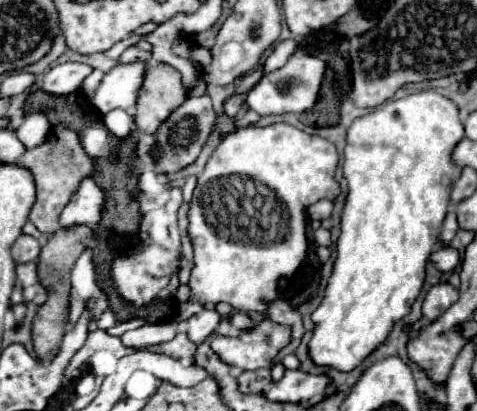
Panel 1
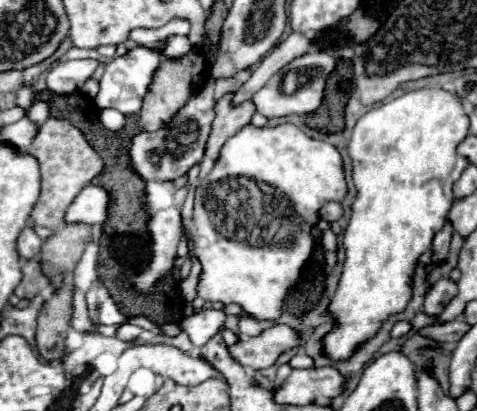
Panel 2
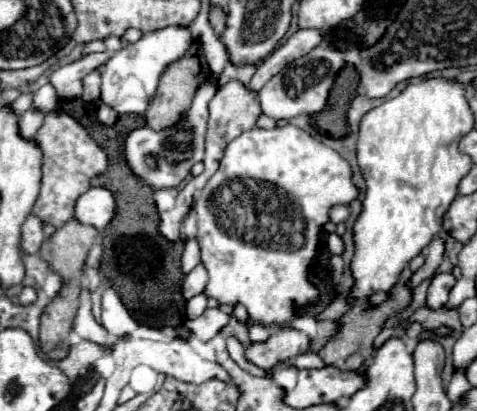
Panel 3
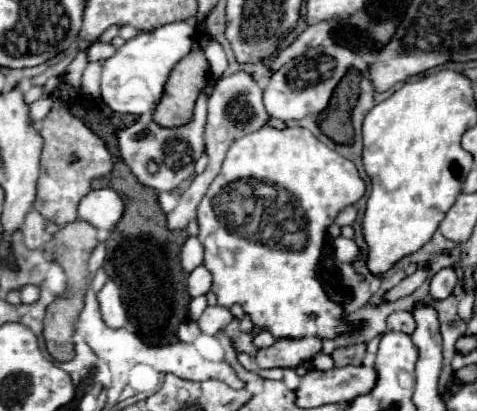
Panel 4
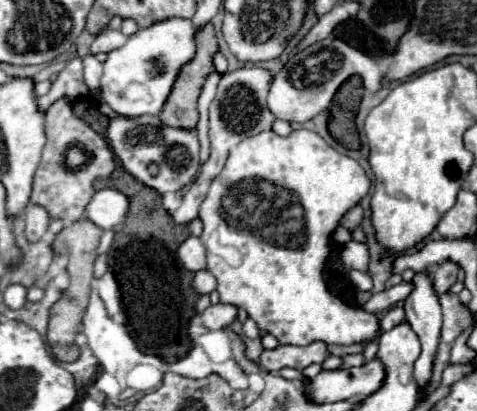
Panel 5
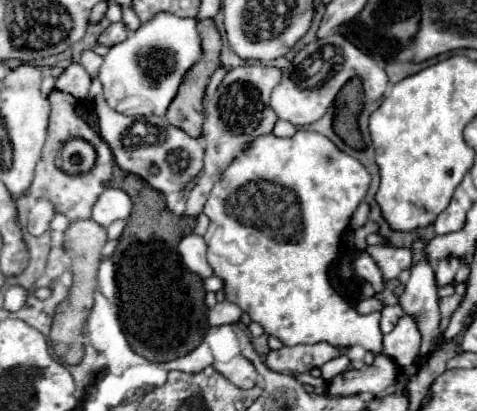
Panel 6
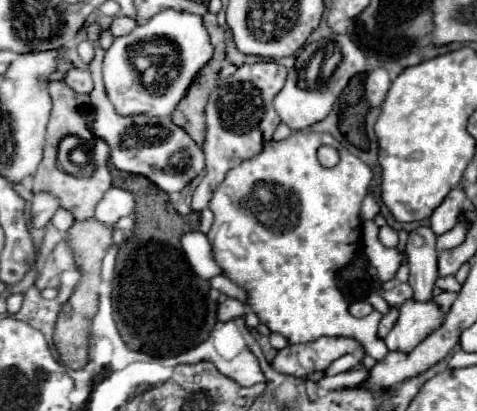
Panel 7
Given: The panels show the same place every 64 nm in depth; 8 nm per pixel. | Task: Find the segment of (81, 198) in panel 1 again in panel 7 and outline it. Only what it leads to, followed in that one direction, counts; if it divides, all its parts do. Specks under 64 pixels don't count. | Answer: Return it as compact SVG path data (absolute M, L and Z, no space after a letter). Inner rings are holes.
M110 188L96 206L96 220L104 222L104 224L114 224L122 216L132 214L134 206L136 206L134 196L128 190Z

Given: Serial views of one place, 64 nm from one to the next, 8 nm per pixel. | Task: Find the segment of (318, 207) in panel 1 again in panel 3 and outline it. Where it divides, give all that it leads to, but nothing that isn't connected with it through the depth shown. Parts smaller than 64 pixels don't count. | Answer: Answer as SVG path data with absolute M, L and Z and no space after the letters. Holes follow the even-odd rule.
M334 206L332 210L330 210L330 220L334 222L334 224L342 224L344 220L348 220L350 218L350 208L348 206Z

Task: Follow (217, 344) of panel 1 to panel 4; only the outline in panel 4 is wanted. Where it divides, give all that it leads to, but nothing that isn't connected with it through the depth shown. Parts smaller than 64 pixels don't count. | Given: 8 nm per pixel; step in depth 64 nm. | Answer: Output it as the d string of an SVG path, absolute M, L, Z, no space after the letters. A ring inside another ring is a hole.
M320 338L278 340L274 346L258 350L258 356L254 360L260 364L260 368L300 368L318 352L322 352Z

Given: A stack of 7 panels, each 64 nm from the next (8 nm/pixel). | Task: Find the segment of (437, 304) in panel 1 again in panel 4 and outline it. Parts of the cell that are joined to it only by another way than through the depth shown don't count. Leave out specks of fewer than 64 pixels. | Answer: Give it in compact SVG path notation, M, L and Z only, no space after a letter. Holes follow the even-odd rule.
M442 268L440 272L434 274L434 278L430 282L430 294L436 300L446 298L446 296L452 294L452 290L456 288L456 284L458 284L458 278L456 278L454 268Z

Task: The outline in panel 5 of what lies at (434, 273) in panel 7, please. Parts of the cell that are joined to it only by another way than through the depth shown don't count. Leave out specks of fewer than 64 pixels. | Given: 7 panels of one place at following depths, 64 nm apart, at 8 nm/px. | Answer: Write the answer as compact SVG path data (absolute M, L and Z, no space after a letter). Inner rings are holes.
M416 272L412 278L412 292L404 300L406 320L410 322L412 330L418 334L422 342L422 352L414 366L414 376L420 386L430 380L432 374L432 360L438 348L440 326L442 326L442 310L438 296L432 288L432 280L426 272Z

